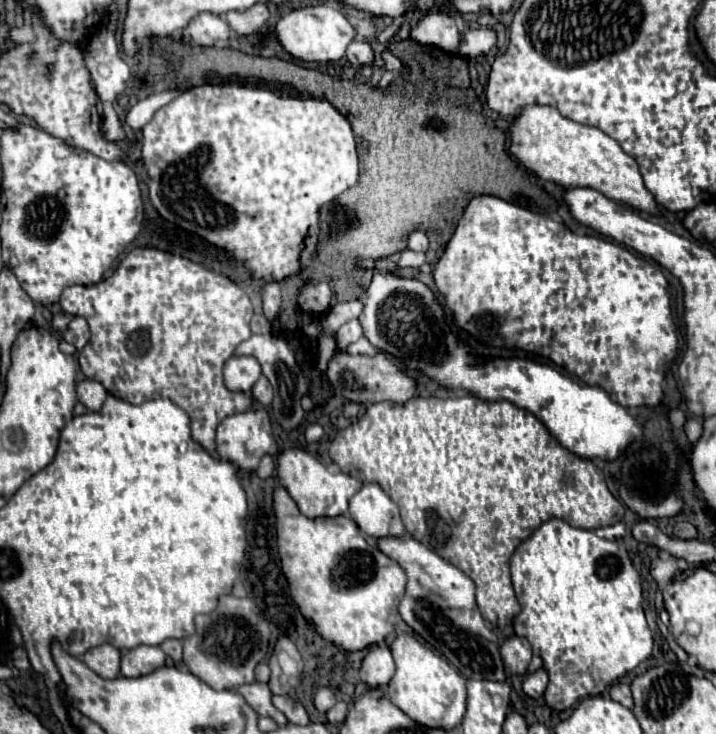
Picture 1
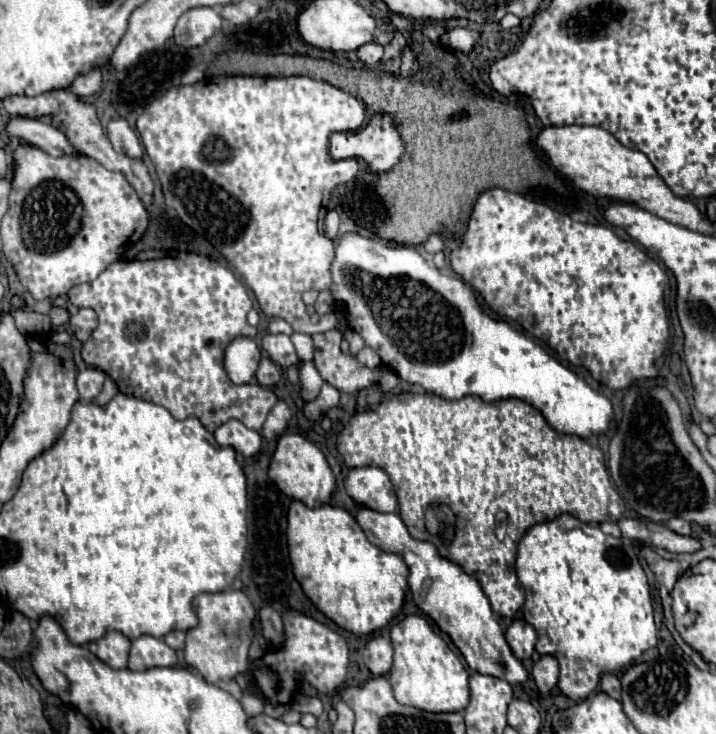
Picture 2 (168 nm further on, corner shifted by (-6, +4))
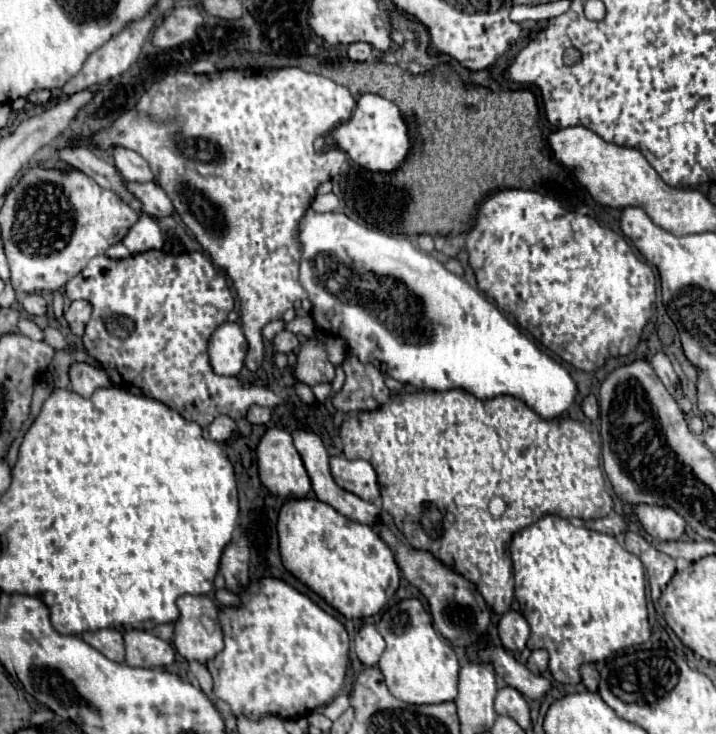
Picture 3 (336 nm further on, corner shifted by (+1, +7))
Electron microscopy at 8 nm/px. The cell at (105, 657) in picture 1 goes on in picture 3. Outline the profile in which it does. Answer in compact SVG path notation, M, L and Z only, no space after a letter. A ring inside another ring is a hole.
M98 629L82 633L82 639L92 645L96 651L100 651L110 661L124 663L124 639L122 633L116 629Z

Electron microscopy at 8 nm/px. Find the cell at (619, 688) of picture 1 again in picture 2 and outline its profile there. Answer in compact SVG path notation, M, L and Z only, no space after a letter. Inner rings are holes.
M607 674L607 676L603 676L603 680L601 680L601 688L603 688L603 692L609 694L611 698L615 698L615 700L621 698L621 682L619 682L619 678L617 678L615 674Z

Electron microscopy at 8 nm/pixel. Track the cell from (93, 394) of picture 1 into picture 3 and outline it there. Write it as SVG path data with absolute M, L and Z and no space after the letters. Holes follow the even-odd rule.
M76 363L74 367L70 367L70 383L74 393L82 397L90 397L96 389L108 387L110 379L104 369L96 369L88 363Z

